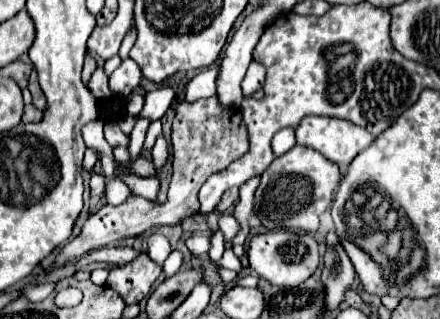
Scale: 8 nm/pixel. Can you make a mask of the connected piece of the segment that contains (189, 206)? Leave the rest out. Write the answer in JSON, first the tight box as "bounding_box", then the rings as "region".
{"bounding_box":[60,96,248,260],"region":[[[212,96],[208,100],[198,100],[192,104],[180,102],[175,112],[172,134],[170,134],[174,160],[168,200],[164,204],[159,204],[134,195],[118,206],[110,206],[110,204],[102,206],[94,216],[90,216],[86,220],[86,224],[84,224],[82,232],[76,236],[76,240],[62,248],[60,256],[64,260],[72,260],[76,256],[82,256],[82,254],[102,248],[102,246],[108,246],[122,238],[140,236],[162,224],[180,224],[184,218],[198,214],[200,186],[214,172],[220,172],[228,164],[232,164],[232,160],[236,160],[236,156],[242,156],[244,148],[248,148],[248,140],[244,136],[244,122],[240,120],[238,108],[234,108],[234,110],[220,108],[220,104],[216,104],[216,96]]]}

